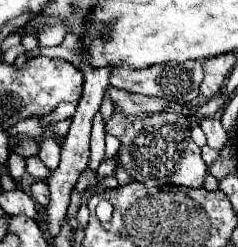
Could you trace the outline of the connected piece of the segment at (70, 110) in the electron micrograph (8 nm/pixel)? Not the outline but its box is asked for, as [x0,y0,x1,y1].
[41,103,77,126]

